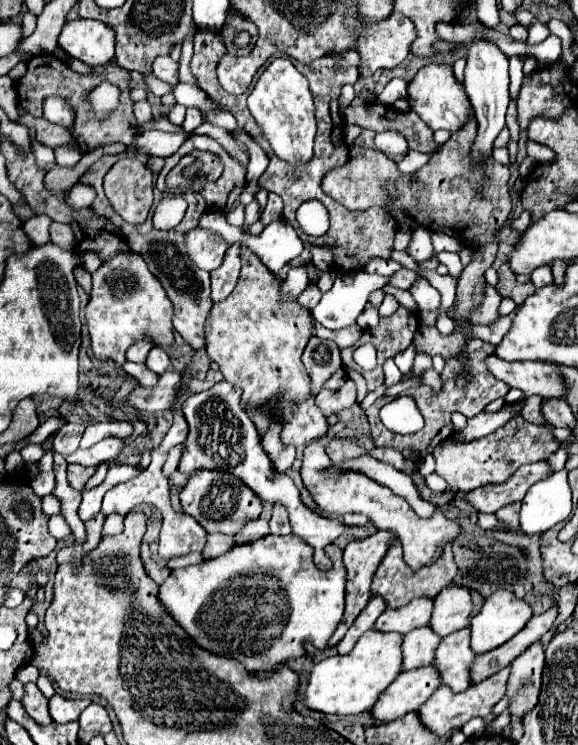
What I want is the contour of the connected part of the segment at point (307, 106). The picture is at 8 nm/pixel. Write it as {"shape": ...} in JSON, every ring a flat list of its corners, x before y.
{"shape":[[274,58,260,74,254,90,248,96,248,110,254,120,258,120,256,124,280,160,294,168,310,162,317,132,314,96,308,88,308,80,288,58]]}

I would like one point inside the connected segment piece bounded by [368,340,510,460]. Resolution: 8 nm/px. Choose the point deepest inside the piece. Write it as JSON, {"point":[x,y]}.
{"point":[482,388]}

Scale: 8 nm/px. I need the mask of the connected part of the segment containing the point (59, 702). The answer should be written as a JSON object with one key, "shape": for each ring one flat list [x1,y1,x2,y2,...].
{"shape":[[54,694,50,698,50,716,52,716,54,722,60,722,60,724,64,724,64,722,76,722,78,716,80,716,80,712,84,708,88,708,90,702,92,700,88,700,88,698,84,698,84,700,66,700,66,698]]}

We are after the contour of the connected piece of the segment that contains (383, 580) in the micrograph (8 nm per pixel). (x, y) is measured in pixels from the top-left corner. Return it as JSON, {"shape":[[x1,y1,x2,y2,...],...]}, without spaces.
{"shape":[[399,539,390,546,386,558,382,560,380,568,376,570,376,576,374,576,374,582,372,582,372,592,374,594,380,594,384,596,384,600,388,602,390,608,400,608,404,604,408,604,412,598,420,598,420,596,428,596,428,598,434,598,444,586,448,586,454,576,458,574,458,566,452,558,452,550,450,550,450,544,444,548,444,554,438,558,438,562,418,570,418,572,412,572,406,564,404,564,402,551,402,545]]}

